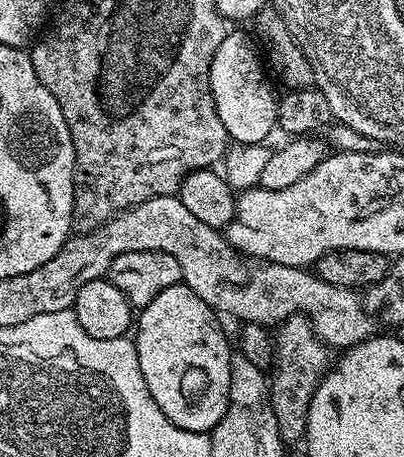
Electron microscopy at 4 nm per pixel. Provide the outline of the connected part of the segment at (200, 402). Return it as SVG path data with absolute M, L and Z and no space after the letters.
M182 284L165 288L165 292L157 292L157 296L153 296L153 300L138 311L133 341L137 348L137 360L141 364L141 376L145 376L149 396L157 400L157 408L161 408L161 412L165 412L167 419L177 424L177 428L206 434L214 430L227 411L233 347L227 343L227 334L219 322L222 322L220 315L211 310L209 304L193 292L193 288Z

